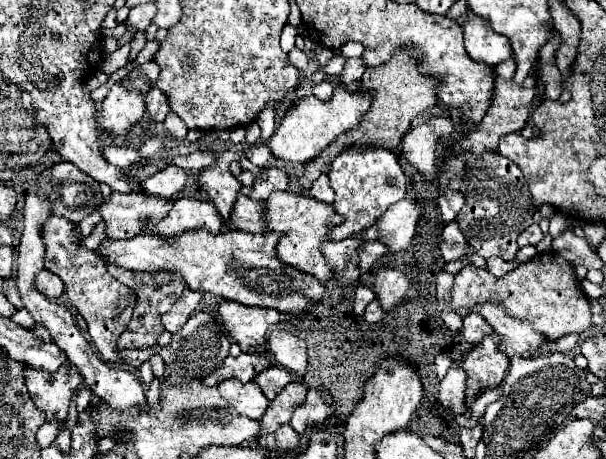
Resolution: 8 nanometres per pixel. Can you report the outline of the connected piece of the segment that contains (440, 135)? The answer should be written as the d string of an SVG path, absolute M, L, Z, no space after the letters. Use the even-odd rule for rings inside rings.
M431 118L429 122L411 128L405 138L401 140L403 156L429 180L431 184L439 186L437 168L437 148L443 146L453 134L453 124L447 118Z

